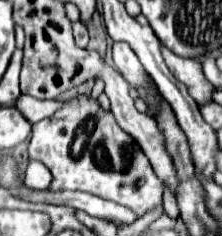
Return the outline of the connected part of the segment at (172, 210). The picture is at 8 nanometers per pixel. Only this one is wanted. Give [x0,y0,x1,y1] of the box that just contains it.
[163,185,179,219]

